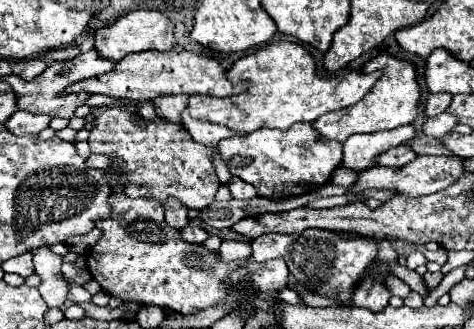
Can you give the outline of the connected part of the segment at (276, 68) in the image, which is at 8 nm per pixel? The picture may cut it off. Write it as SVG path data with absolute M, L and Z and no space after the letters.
M277 40L269 46L263 46L243 58L239 58L227 72L229 82L239 82L239 80L249 80L251 86L247 88L247 92L239 94L239 96L231 96L231 98L211 98L211 96L191 96L189 98L189 114L197 120L207 120L207 122L215 122L221 126L227 126L231 130L241 130L241 132L253 132L259 128L279 128L279 130L287 130L289 126L293 126L295 122L315 122L321 114L331 112L331 110L341 110L347 106L357 104L371 88L373 84L381 78L381 72L363 72L363 70L353 70L347 72L345 76L321 76L317 74L315 68L315 58L311 56L311 52L307 52L301 44L297 42L289 42L289 40Z

